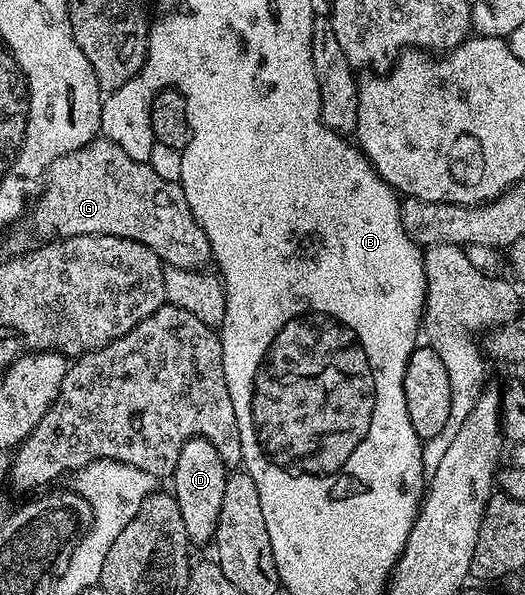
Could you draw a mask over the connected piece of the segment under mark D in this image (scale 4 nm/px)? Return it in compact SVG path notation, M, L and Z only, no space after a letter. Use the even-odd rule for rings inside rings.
M202 436L184 442L180 450L180 458L176 458L176 470L172 477L172 495L180 506L180 514L184 517L184 530L187 541L191 545L208 545L217 534L217 520L223 505L225 482L228 477L226 464L216 454L216 446Z

